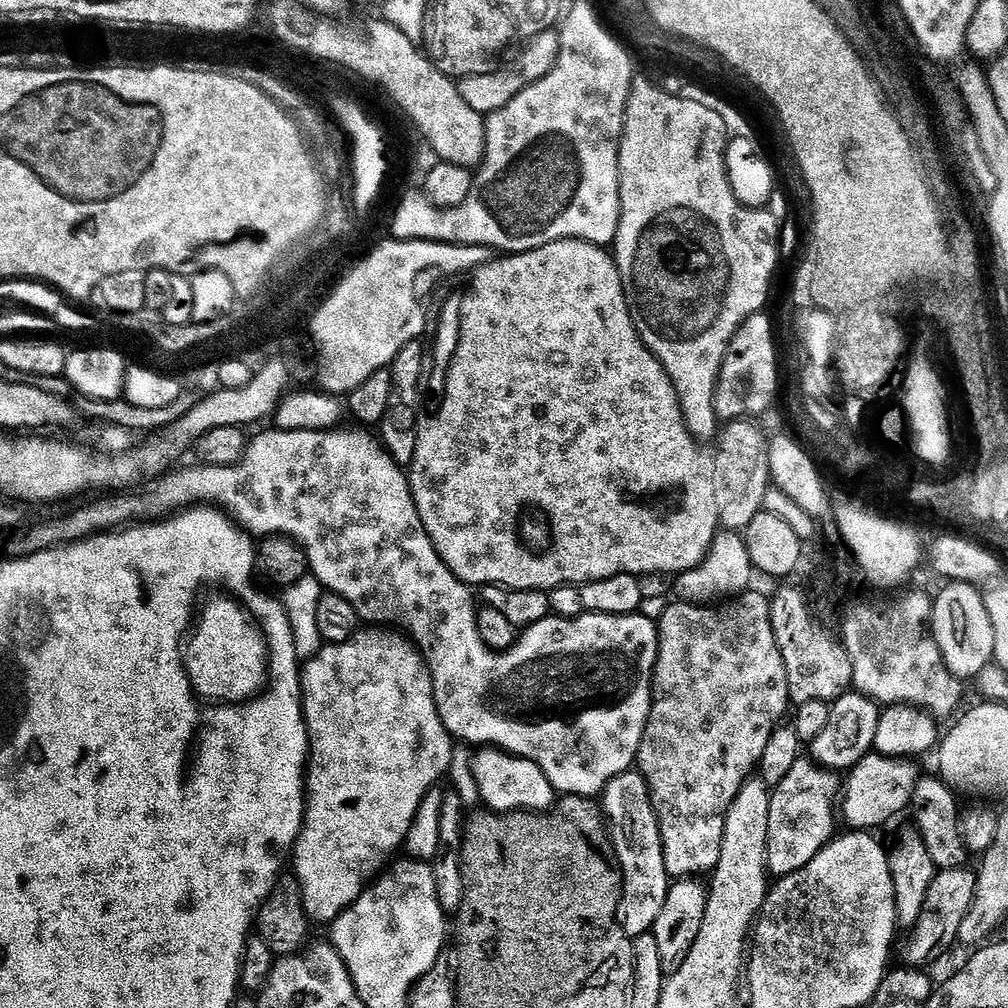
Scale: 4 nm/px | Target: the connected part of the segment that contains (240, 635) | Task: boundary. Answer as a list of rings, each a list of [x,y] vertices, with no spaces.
[[[227,599],[212,600],[205,606],[204,613],[200,616],[200,625],[197,626],[196,633],[194,628],[186,644],[184,666],[188,670],[188,679],[191,680],[197,697],[208,702],[251,700],[265,687],[268,679],[268,642],[260,630],[259,623],[247,608],[241,606],[235,599]]]

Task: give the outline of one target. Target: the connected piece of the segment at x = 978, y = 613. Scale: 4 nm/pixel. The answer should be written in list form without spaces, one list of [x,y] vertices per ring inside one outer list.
[[[948,582],[940,593],[935,593],[932,605],[932,637],[938,642],[938,650],[946,666],[955,676],[976,678],[981,670],[993,663],[995,654],[995,634],[991,625],[990,614],[984,605],[981,589],[975,584]]]

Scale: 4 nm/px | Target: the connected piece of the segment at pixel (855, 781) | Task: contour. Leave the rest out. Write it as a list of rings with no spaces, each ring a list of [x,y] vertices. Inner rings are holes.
[[[869,754],[864,756],[847,773],[846,783],[842,788],[842,808],[844,820],[852,828],[880,828],[888,824],[892,816],[907,809],[912,802],[916,789],[918,773],[911,759],[895,756]],[[848,777],[848,780],[847,780]]]

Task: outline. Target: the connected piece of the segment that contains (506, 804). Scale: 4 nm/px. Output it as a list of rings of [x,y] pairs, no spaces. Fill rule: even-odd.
[[[484,746],[472,760],[472,776],[476,779],[476,788],[485,800],[487,807],[494,812],[547,812],[556,803],[558,796],[546,774],[533,760],[524,760],[521,756],[512,756],[491,746]]]

